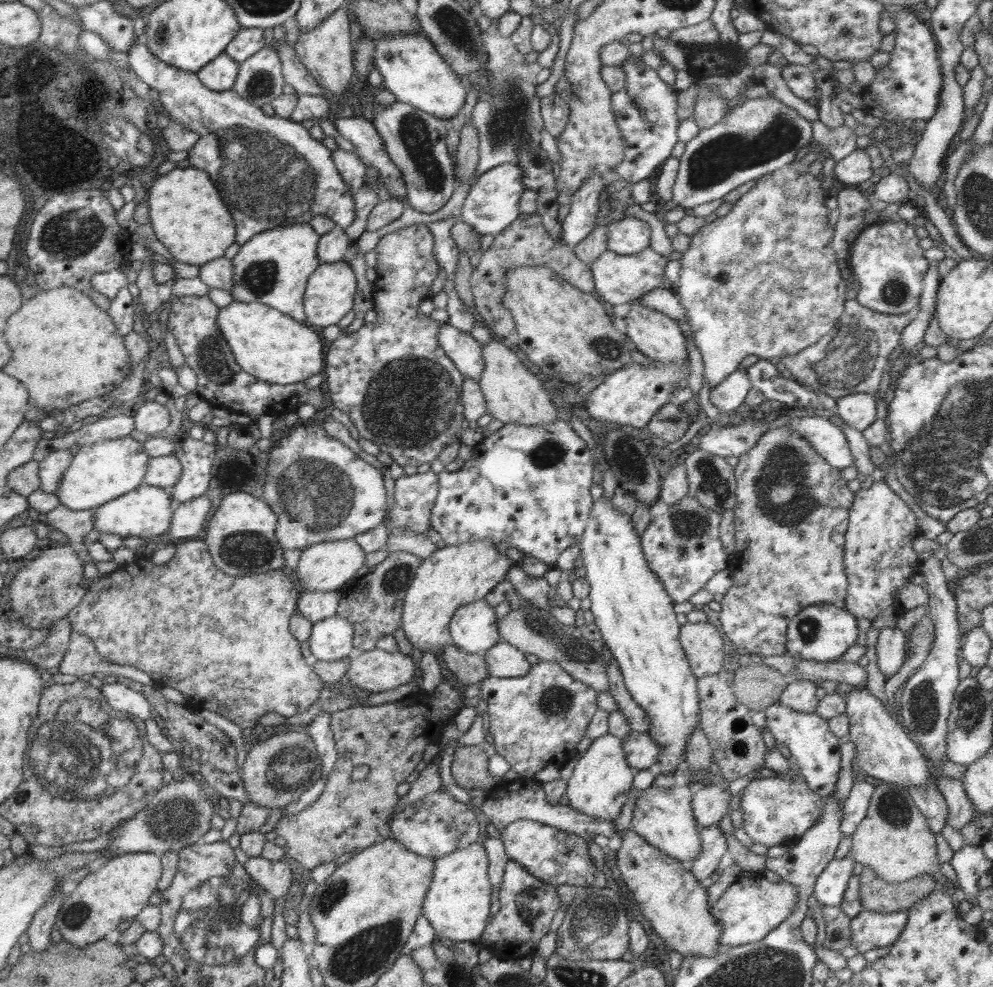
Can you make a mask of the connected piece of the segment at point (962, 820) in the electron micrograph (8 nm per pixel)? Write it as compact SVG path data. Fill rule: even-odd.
M944 775L937 778L936 782L939 791L944 795L949 810L947 823L960 831L973 819L976 812L975 806L967 797L961 779L953 779Z

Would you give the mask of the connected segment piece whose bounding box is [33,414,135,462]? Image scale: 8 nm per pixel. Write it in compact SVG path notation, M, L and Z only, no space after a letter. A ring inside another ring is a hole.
M120 414L109 419L96 420L94 424L83 425L76 432L68 432L64 436L50 436L50 440L48 438L40 439L34 449L33 459L40 462L52 451L69 450L74 444L81 447L100 441L126 437L134 429L134 417L131 415Z

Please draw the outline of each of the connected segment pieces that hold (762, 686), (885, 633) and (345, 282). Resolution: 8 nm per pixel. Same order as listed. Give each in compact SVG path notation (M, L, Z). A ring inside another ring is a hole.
M753 661L733 671L733 694L737 702L744 704L751 712L765 710L778 703L782 692L792 682L792 679L780 671L767 665L754 664Z
M882 628L879 630L876 655L878 655L878 667L885 678L892 678L903 667L908 658L906 651L905 632L896 628Z
M345 259L319 264L314 273L310 274L303 294L303 307L308 325L320 330L332 324L338 325L338 322L353 310L353 298L357 290L358 279Z

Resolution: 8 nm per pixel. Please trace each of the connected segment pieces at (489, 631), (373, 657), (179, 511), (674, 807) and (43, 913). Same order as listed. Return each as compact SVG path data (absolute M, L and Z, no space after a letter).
M485 599L456 610L449 630L452 644L469 654L482 654L501 641L495 608Z
M373 649L356 653L345 675L350 687L380 693L410 683L415 674L414 667L412 656L406 656L400 650L390 653Z
M203 495L177 504L166 538L173 542L201 538L204 535L210 508L210 498Z
M649 786L641 791L632 810L632 830L641 836L650 846L662 850L679 861L693 862L699 857L702 850L699 835L700 826L694 818L692 797L694 788L678 786L667 789Z
M57 894L48 901L38 912L34 913L27 928L30 950L43 951L50 942L50 933L54 929L55 920L63 903L65 895Z

